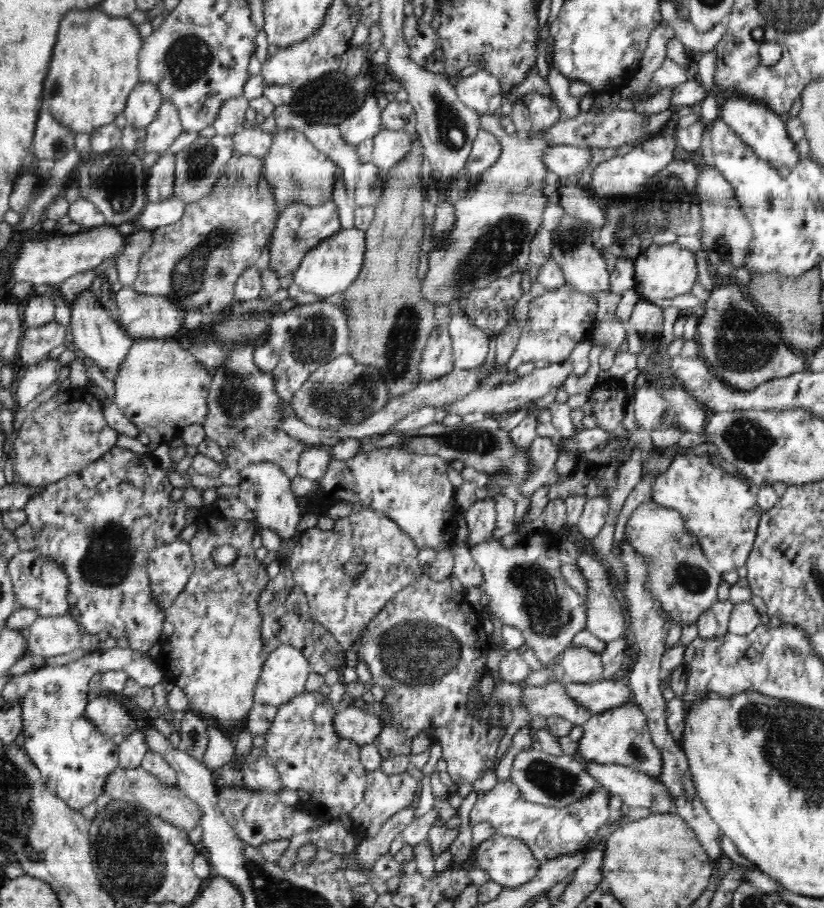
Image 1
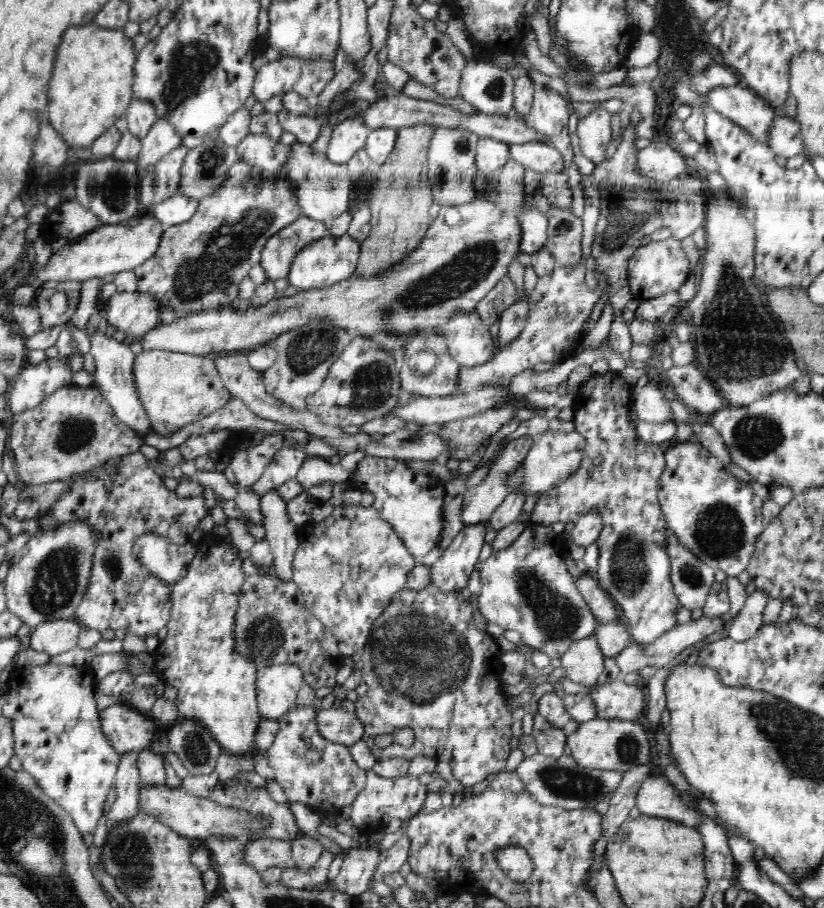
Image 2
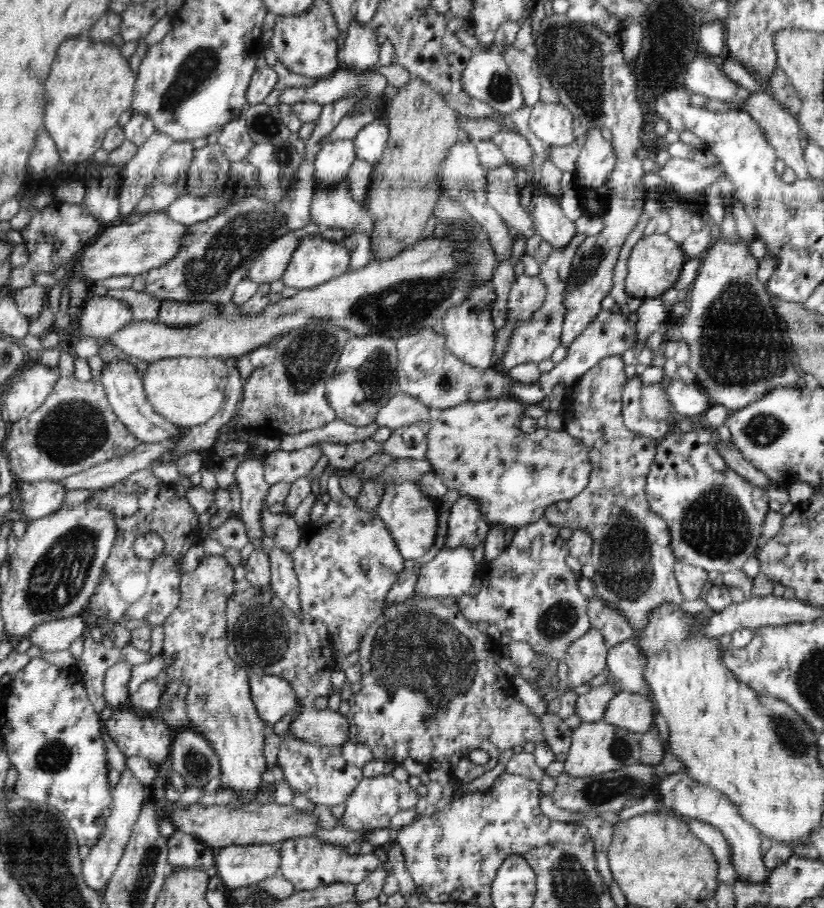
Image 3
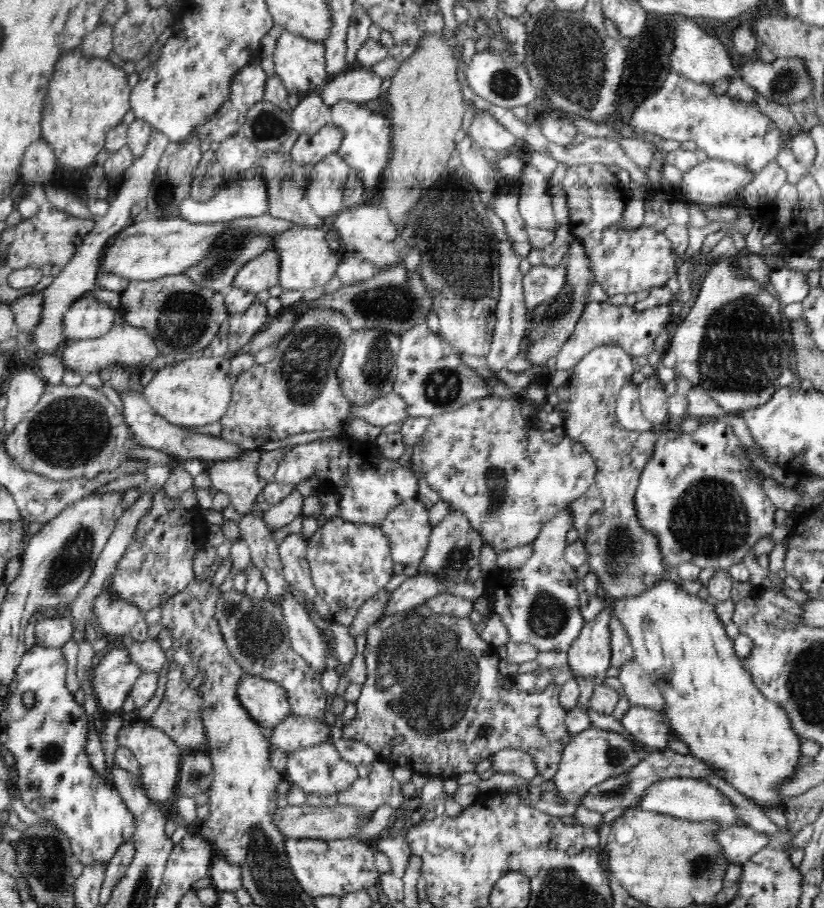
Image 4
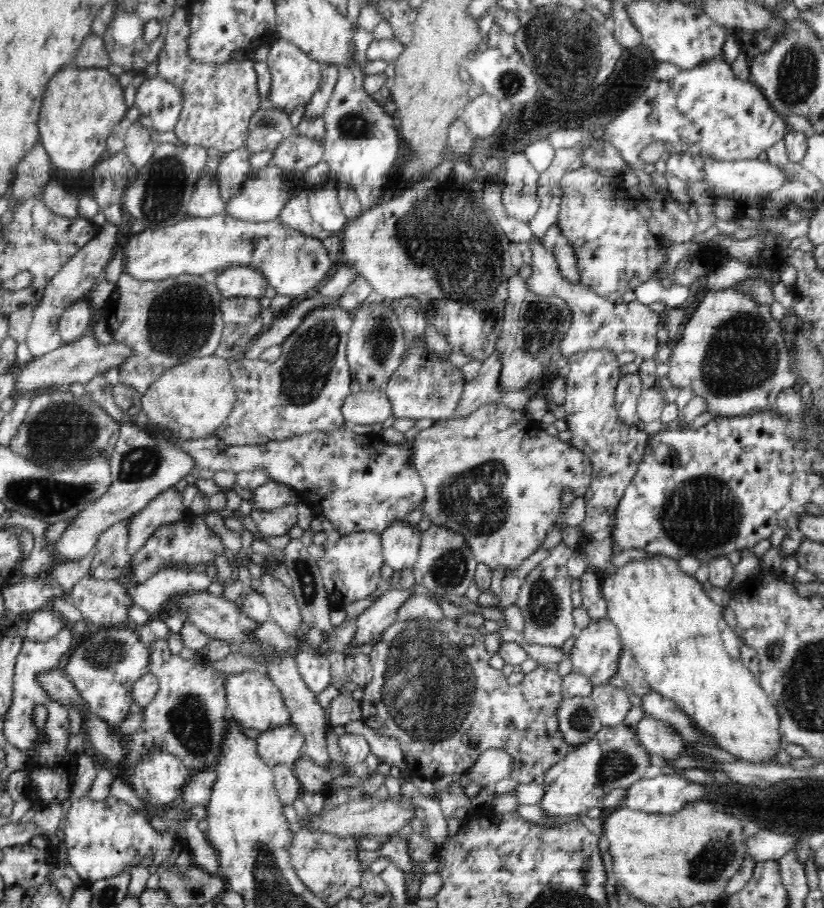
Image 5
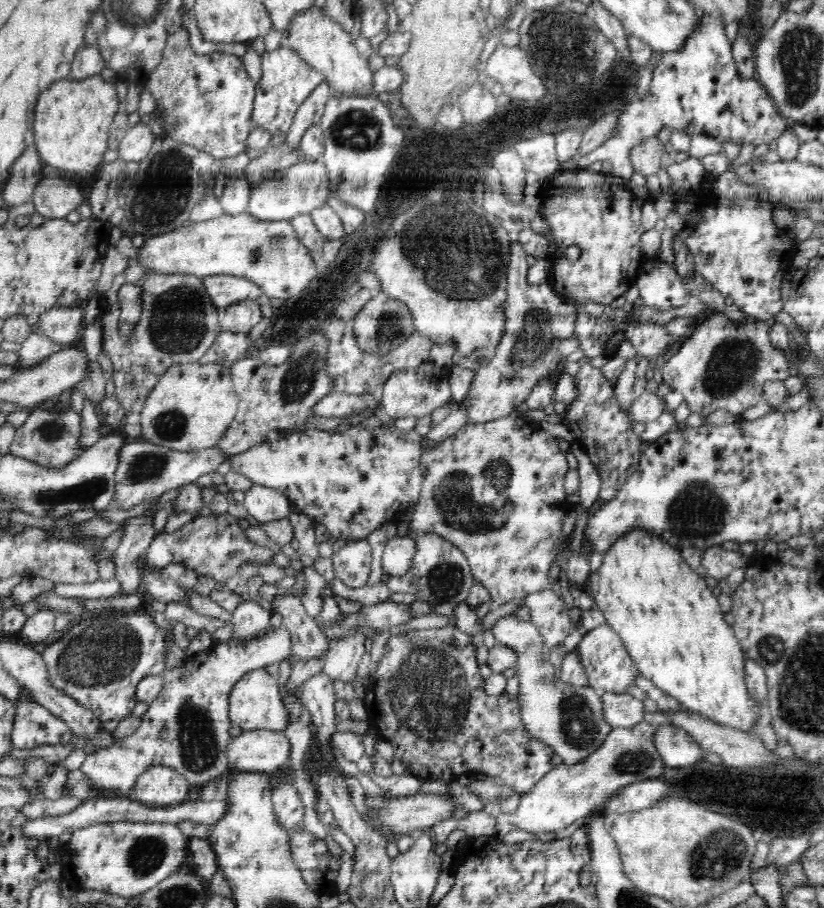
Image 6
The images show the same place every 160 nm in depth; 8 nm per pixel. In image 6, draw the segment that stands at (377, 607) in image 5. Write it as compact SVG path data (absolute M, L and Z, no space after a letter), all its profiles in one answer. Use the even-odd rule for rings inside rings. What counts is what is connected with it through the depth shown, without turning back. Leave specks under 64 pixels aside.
M352 632L352 634L346 634L342 638L335 640L329 640L329 649L327 650L327 655L325 656L323 672L325 672L329 679L334 683L336 680L340 682L349 682L352 685L356 685L358 682L358 668L362 656L364 656L364 641L365 634L363 632Z

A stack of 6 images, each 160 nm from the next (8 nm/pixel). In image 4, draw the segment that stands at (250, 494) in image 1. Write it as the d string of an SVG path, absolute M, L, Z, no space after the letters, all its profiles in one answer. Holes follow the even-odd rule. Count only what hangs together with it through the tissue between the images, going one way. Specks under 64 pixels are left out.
M288 587L279 604L284 613L291 645L314 670L323 674L326 671L326 643L318 627L311 621L307 607L294 599Z

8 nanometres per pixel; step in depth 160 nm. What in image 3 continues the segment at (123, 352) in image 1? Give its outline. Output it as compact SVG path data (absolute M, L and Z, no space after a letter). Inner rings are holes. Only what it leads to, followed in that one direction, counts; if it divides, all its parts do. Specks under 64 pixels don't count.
M113 359L104 364L100 384L104 386L107 400L120 422L124 423L127 429L141 442L148 444L150 442L164 442L176 440L180 436L180 427L167 421L150 405L143 390L143 380L138 377L136 367L129 362Z

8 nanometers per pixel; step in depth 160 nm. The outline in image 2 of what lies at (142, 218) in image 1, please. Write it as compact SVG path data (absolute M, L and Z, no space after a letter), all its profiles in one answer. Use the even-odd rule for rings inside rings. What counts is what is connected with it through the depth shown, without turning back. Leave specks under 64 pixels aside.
M178 192L160 204L154 202L146 213L154 215L166 227L176 226L192 218L198 210L198 202Z

